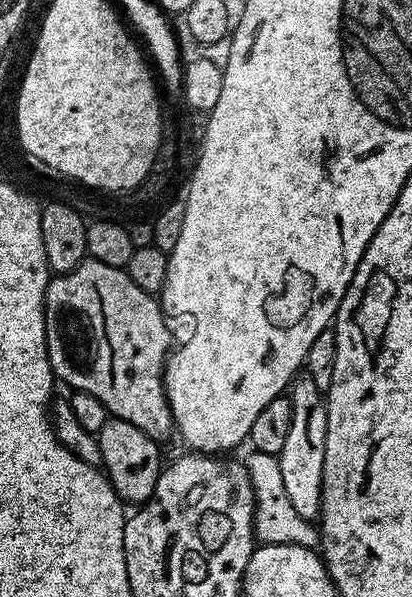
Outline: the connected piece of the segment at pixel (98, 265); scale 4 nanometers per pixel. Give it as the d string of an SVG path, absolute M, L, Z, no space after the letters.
M86 258L79 266L69 272L62 272L53 275L46 286L44 295L44 317L46 318L46 342L48 343L48 357L52 367L53 377L64 384L69 384L72 392L85 392L94 394L102 406L106 406L109 417L126 422L134 422L151 440L164 442L168 435L173 435L174 425L172 422L172 411L168 405L168 399L164 393L164 362L170 355L170 349L173 347L172 332L168 329L169 321L166 319L161 301L156 296L146 294L134 286L134 282L129 278L127 271L123 268L106 266L106 262Z

